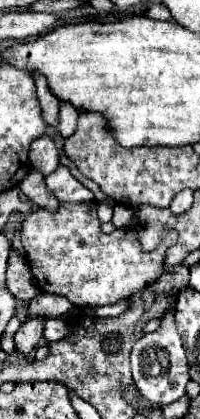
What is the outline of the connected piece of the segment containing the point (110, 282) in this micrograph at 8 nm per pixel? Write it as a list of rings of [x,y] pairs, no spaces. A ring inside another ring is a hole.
[[[64,202],[56,212],[46,212],[36,208],[22,222],[22,246],[32,270],[32,276],[40,290],[60,294],[68,298],[74,306],[106,306],[120,300],[132,298],[146,284],[154,282],[163,272],[163,259],[154,254],[150,262],[150,252],[146,254],[136,240],[136,234],[128,228],[114,230],[112,234],[102,234],[100,222],[96,218],[96,202]]]

